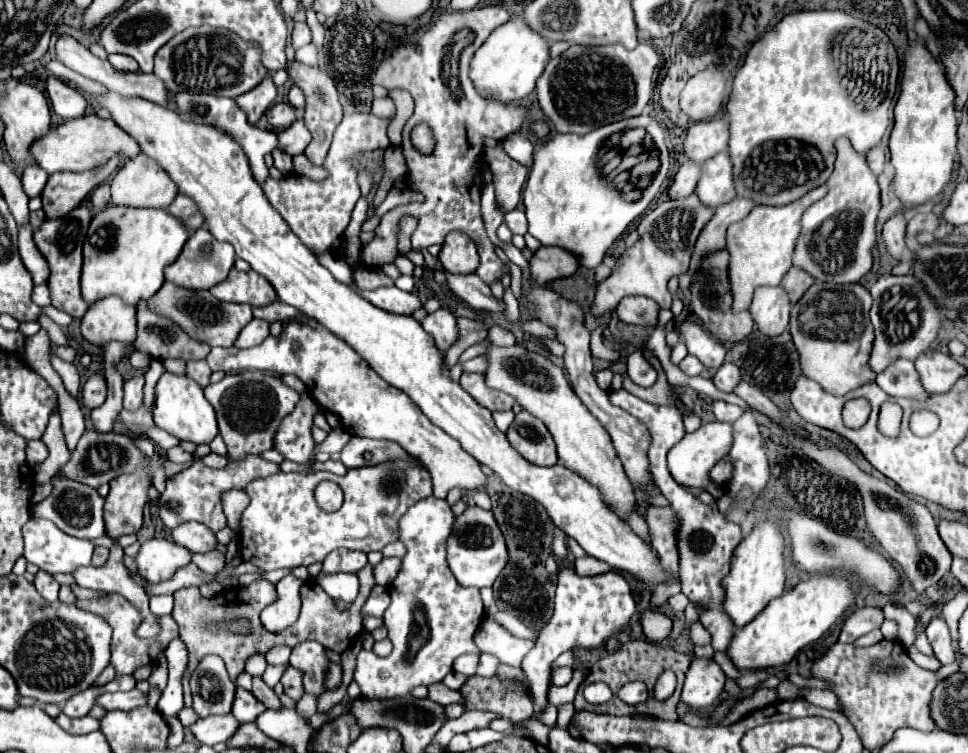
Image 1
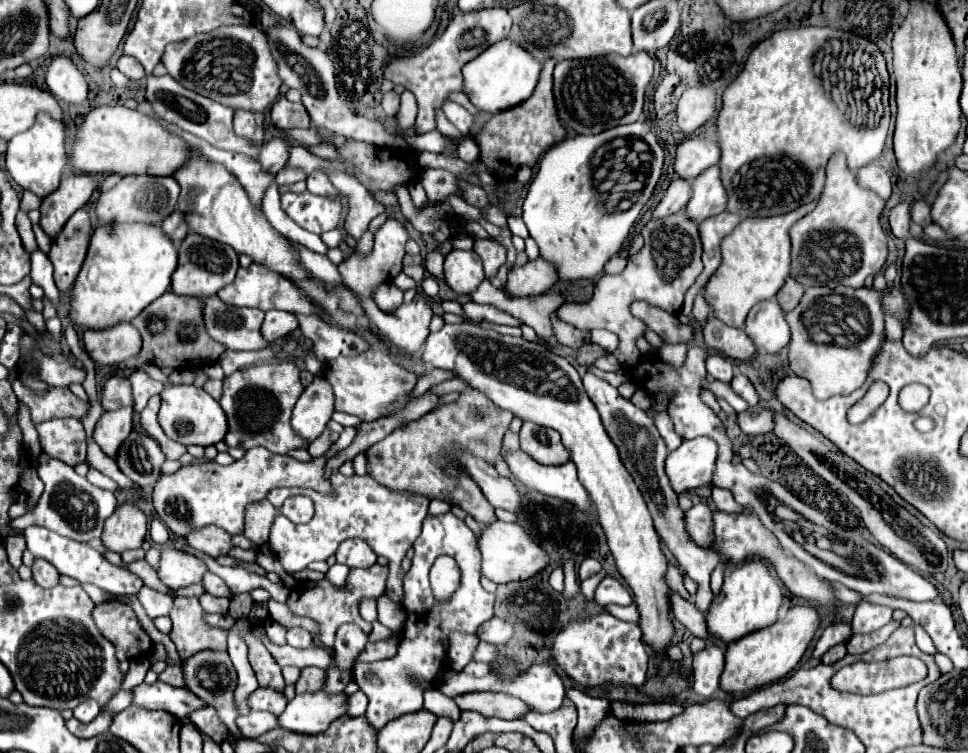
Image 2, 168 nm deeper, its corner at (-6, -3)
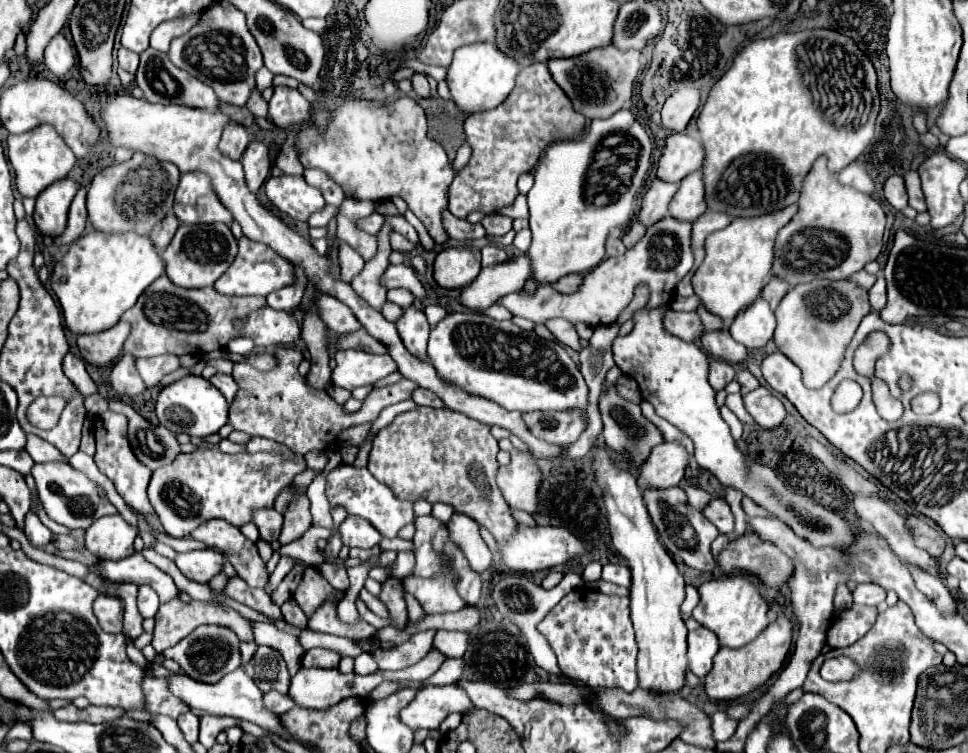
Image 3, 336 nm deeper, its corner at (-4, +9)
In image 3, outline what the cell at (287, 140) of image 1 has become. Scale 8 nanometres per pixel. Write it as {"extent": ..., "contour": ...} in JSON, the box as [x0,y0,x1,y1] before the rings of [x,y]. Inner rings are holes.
{"extent":[242,140,270,192],"contour":[[[252,140],[242,156],[242,166],[246,172],[246,184],[252,192],[258,192],[258,188],[264,184],[264,180],[270,174],[270,154],[268,146],[262,140]]]}

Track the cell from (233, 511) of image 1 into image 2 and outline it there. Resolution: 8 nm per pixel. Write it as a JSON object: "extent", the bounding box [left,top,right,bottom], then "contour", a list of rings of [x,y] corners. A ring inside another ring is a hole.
{"extent":[244,500,280,546],"contour":[[[268,500],[262,504],[250,504],[246,512],[246,530],[244,536],[256,542],[258,546],[266,544],[270,538],[270,528],[274,524],[274,518],[280,510],[276,510]]]}

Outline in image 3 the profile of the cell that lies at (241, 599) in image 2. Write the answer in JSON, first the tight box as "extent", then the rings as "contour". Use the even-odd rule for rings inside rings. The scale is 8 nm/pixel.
{"extent":[192,520,268,588],"contour":[[[208,520],[202,522],[192,532],[194,540],[204,542],[210,548],[222,550],[230,564],[234,566],[236,574],[246,580],[252,588],[264,588],[268,584],[266,564],[258,556],[256,544],[250,542],[236,526],[226,520]]]}

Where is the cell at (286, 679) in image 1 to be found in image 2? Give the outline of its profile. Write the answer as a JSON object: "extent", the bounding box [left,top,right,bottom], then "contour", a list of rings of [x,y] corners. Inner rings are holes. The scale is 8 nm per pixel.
{"extent":[296,668,326,692],"contour":[[[302,668],[302,674],[296,682],[296,692],[316,692],[322,690],[326,682],[326,672],[322,668]]]}

